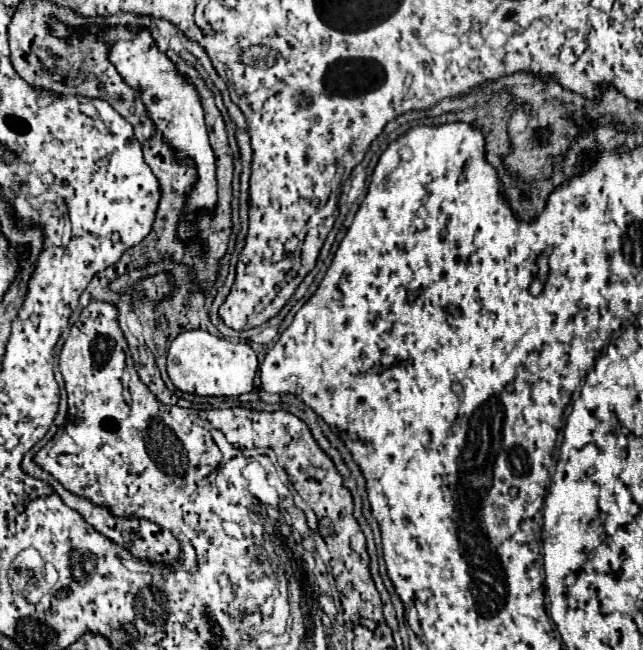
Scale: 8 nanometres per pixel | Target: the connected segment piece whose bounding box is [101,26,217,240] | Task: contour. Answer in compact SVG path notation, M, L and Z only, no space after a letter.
M123 26L117 28L109 28L101 40L111 42L111 54L109 60L115 64L117 72L123 76L123 80L127 84L131 84L133 88L139 88L143 94L143 102L149 110L151 120L155 122L157 130L163 134L163 138L177 150L177 156L189 156L193 158L197 172L199 172L199 180L195 184L195 188L189 192L187 196L187 216L185 220L179 224L179 236L183 240L193 238L195 236L195 228L191 226L195 212L199 208L207 208L213 210L215 202L217 202L217 180L215 180L215 156L213 150L209 146L209 138L207 138L207 128L205 128L205 120L203 120L203 108L199 102L199 94L195 90L193 84L189 84L173 66L173 62L161 54L157 50L157 46L153 44L153 38L147 30L141 30L137 34L129 32Z

